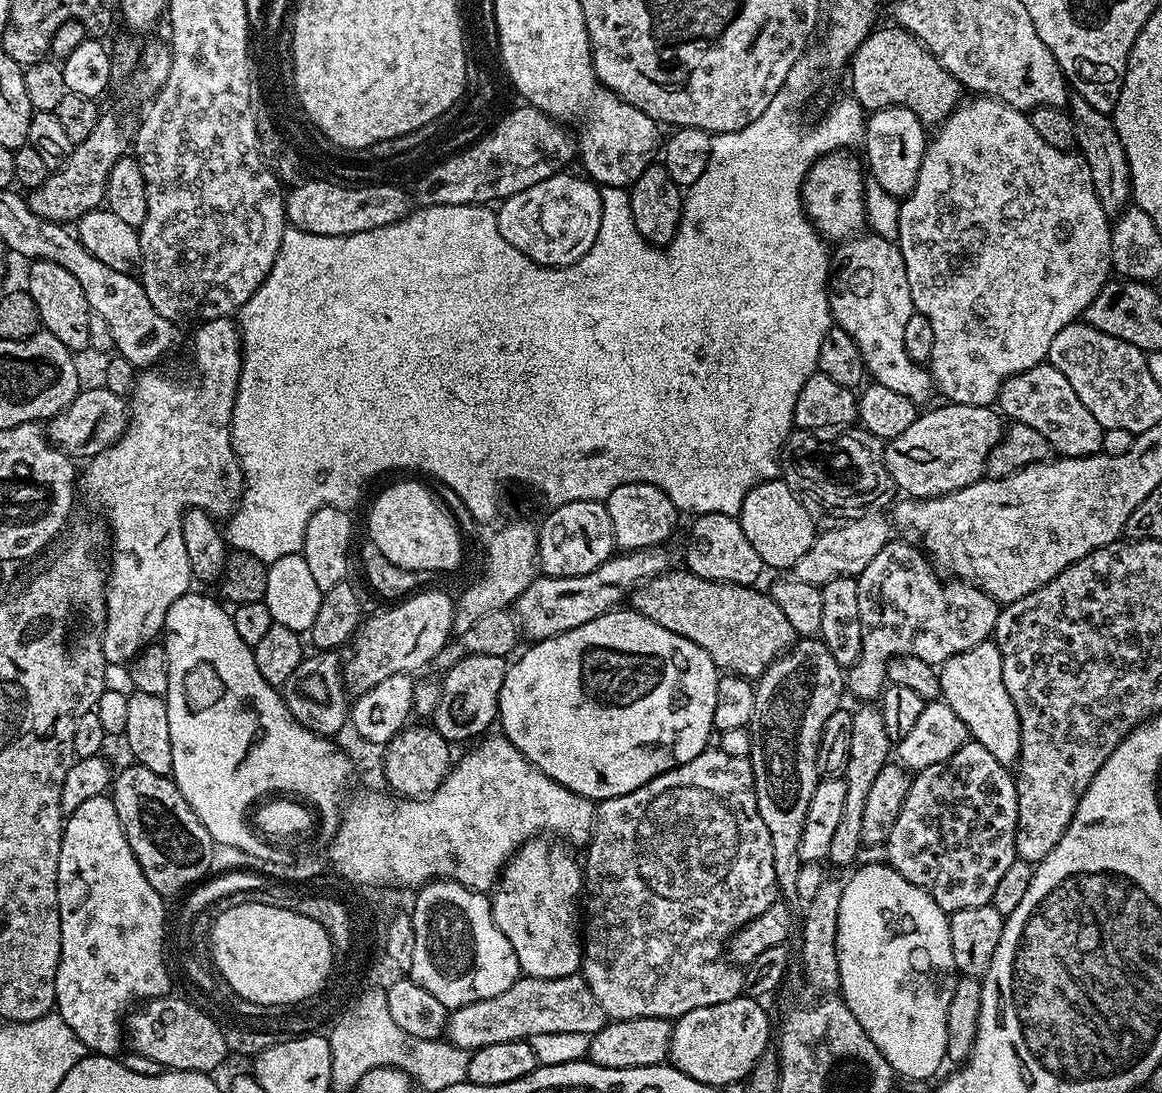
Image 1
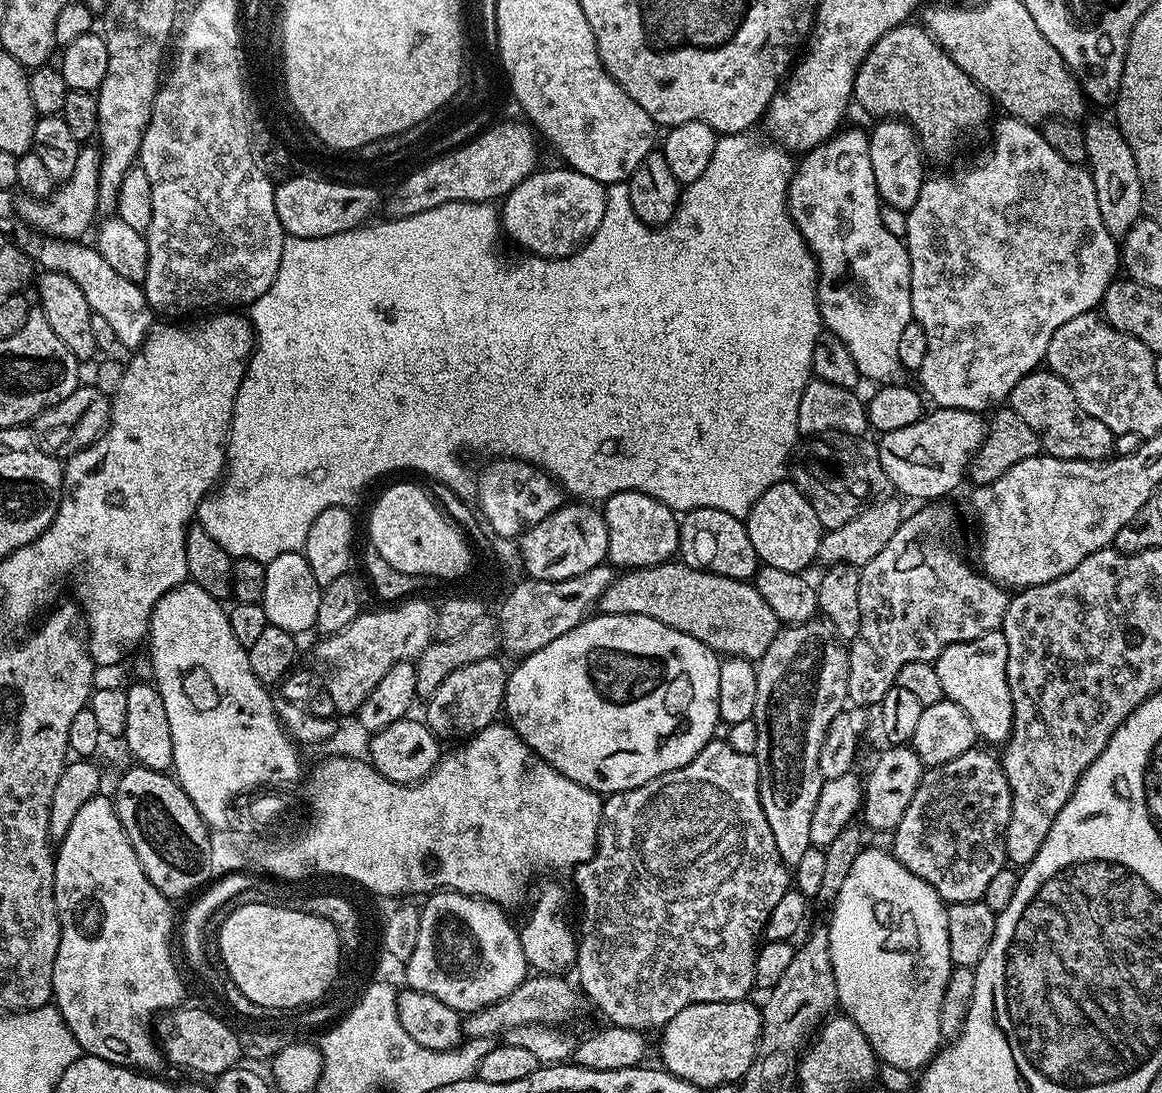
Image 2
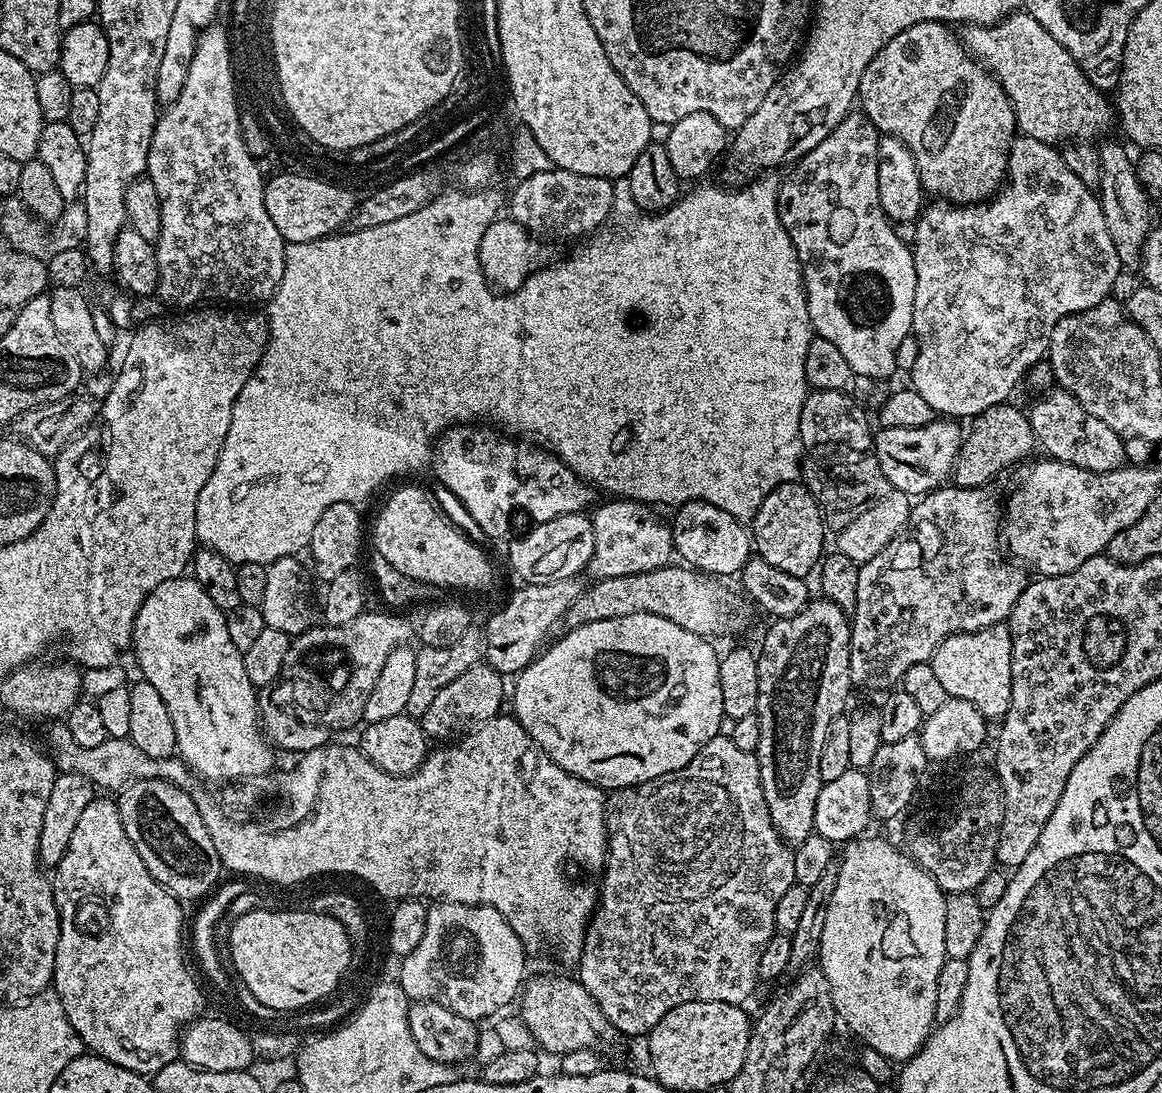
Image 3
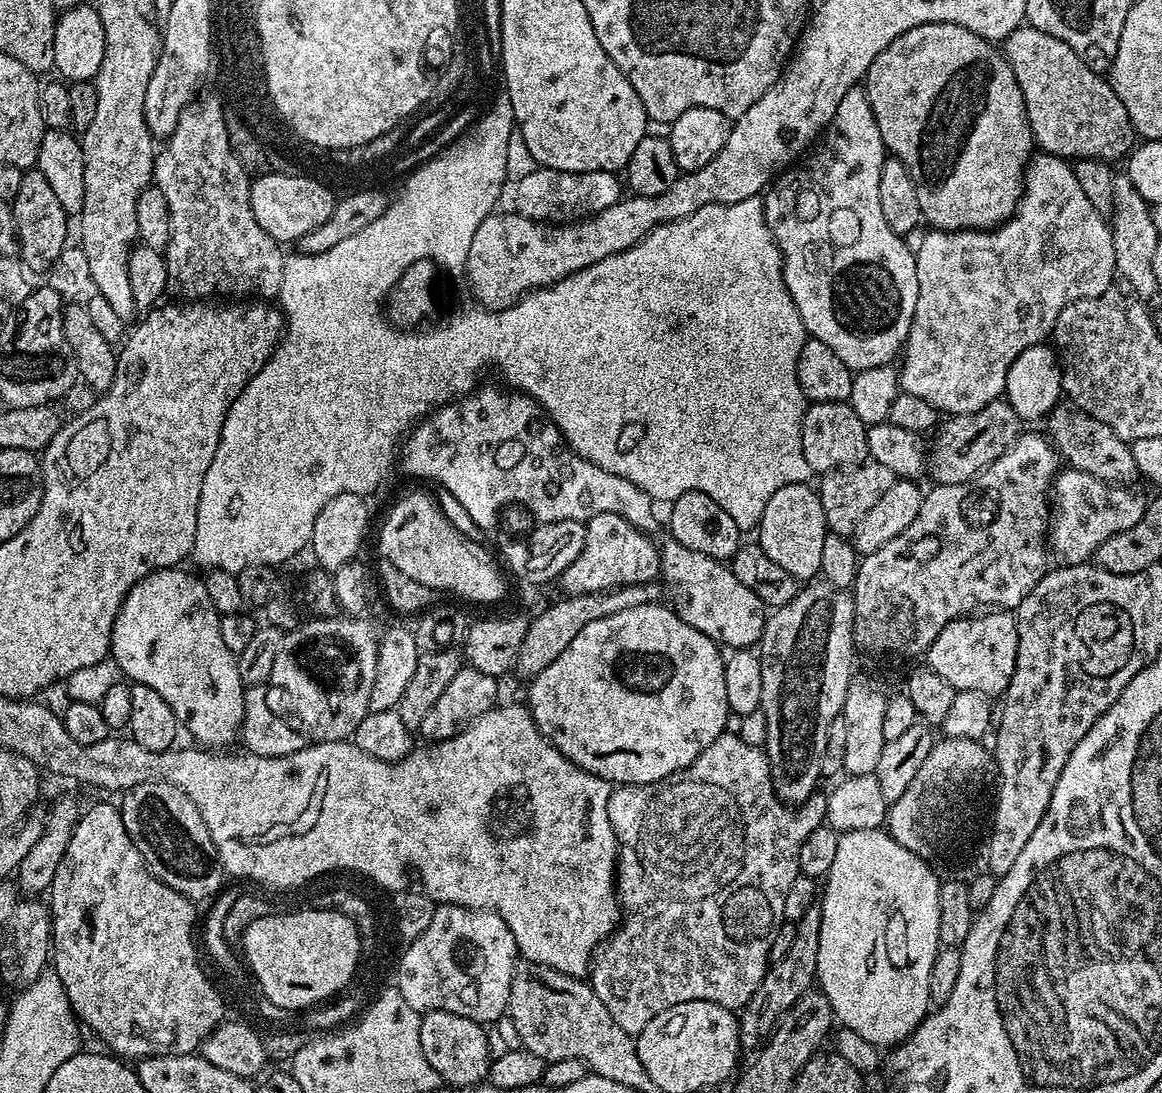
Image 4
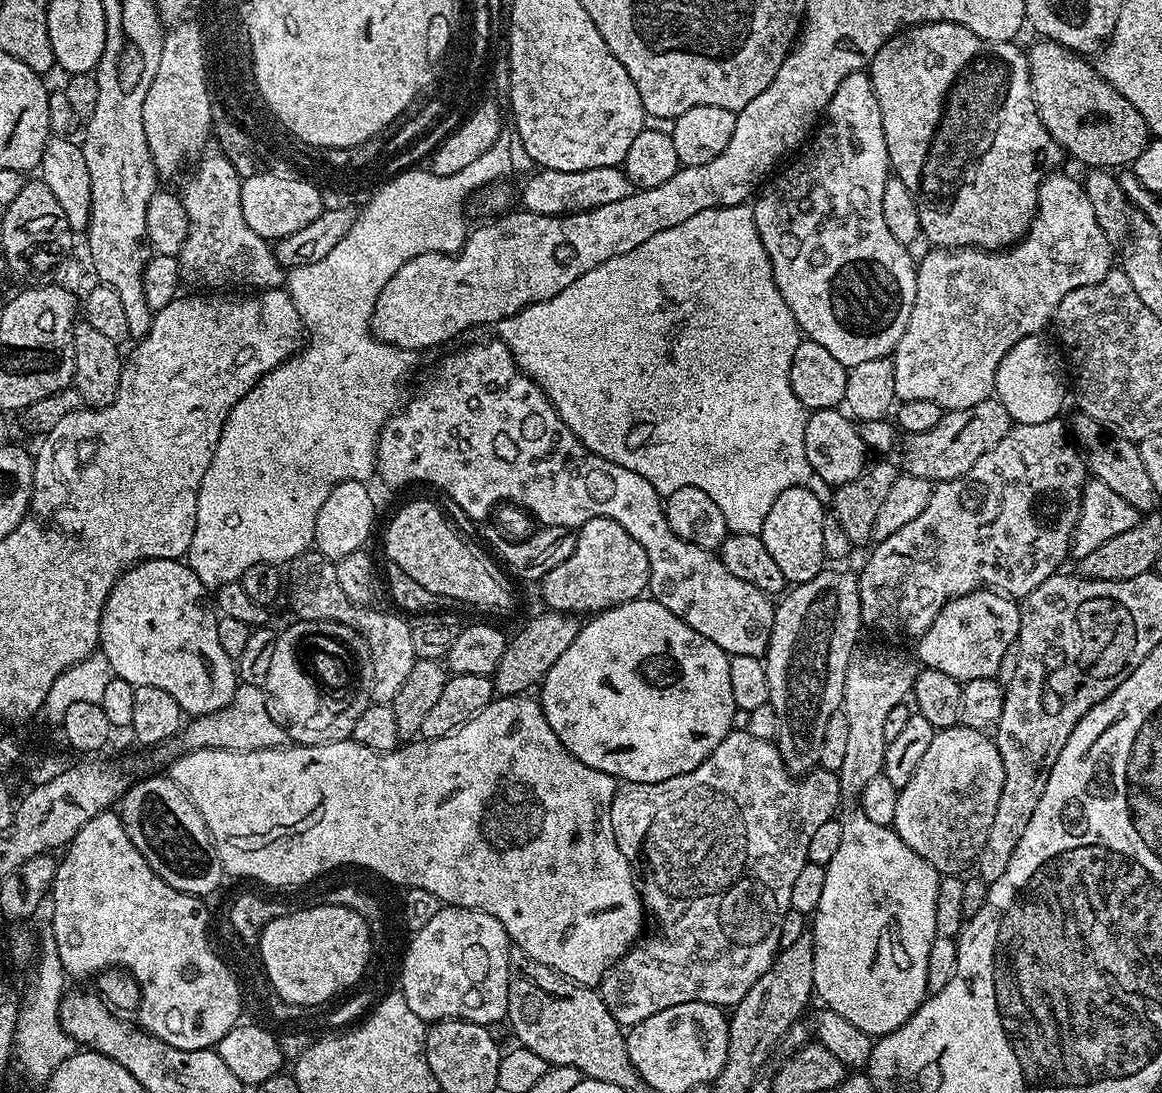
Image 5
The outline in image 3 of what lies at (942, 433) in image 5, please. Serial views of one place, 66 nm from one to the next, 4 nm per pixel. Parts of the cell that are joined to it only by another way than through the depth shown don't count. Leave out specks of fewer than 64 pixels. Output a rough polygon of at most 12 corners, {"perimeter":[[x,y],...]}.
{"perimeter":[[982,410],[952,461],[958,488],[991,485],[1037,447],[1027,415]]}

